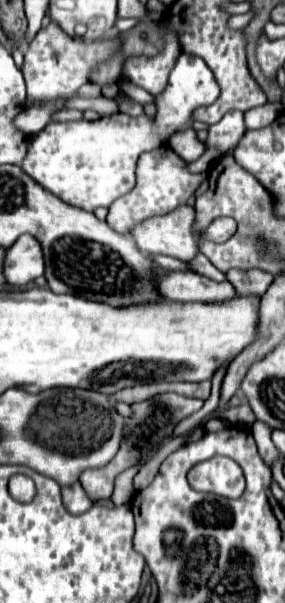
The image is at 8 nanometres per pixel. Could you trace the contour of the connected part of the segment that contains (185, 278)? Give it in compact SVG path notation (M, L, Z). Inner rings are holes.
M168 271L160 279L158 287L170 301L200 301L200 303L224 303L238 297L236 289L228 281L212 281L200 273Z

